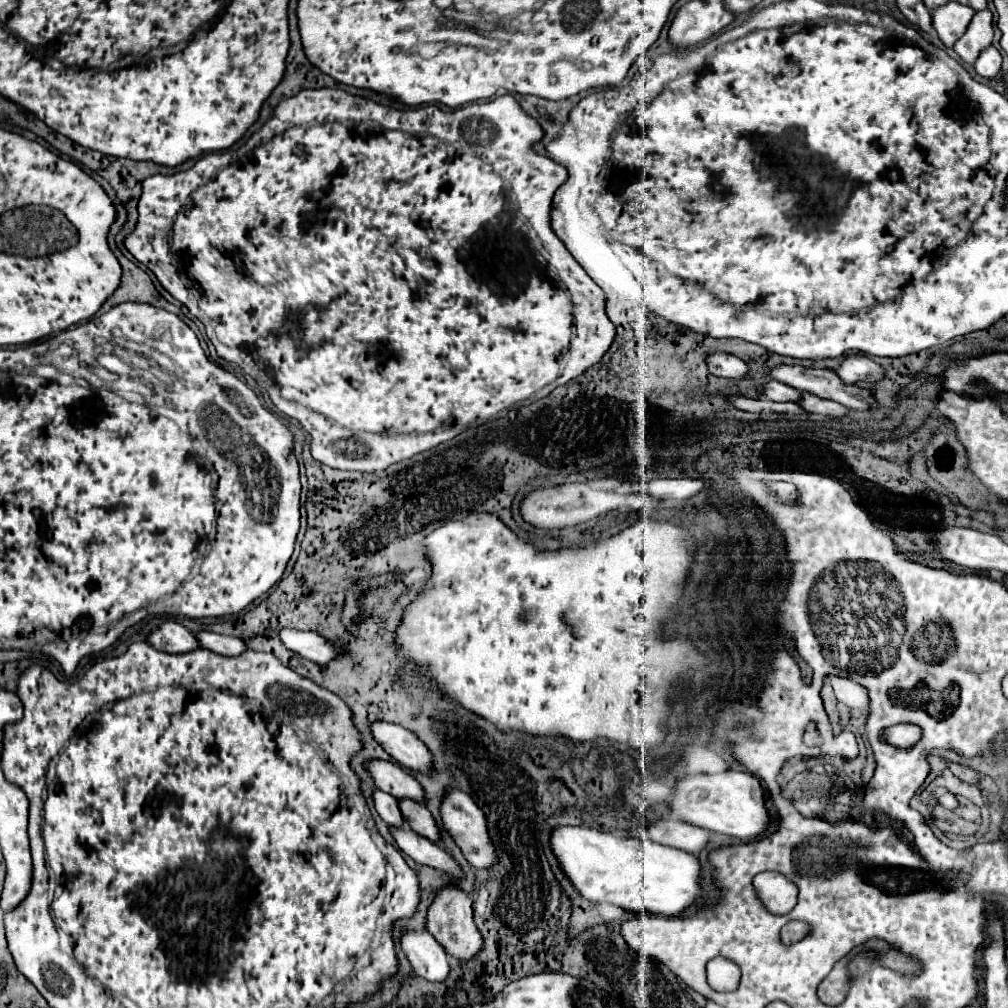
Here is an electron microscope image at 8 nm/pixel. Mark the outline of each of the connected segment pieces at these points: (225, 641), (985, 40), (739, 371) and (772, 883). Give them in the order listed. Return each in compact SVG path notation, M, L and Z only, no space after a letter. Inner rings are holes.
M198 632L196 638L202 648L208 648L222 656L236 656L246 650L244 642L234 636L222 636L222 634L214 634L214 632Z
M988 8L986 10L978 10L974 14L968 30L964 32L964 36L956 42L954 50L956 50L956 54L964 62L974 64L974 60L984 50L984 46L992 44L992 36L994 36L994 30L992 30L992 12Z
M712 352L706 356L706 364L708 364L708 370L710 374L714 376L722 376L722 378L744 378L744 374L748 372L748 366L732 356L732 354L726 354L726 352Z
M760 872L754 878L754 890L770 914L788 914L798 902L798 890L792 880L780 872Z

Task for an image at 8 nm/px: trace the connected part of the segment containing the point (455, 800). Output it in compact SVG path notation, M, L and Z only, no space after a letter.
M454 786L448 788L446 794L442 796L442 802L440 802L440 816L442 816L446 832L452 836L452 840L456 842L456 846L462 850L464 858L472 866L488 868L488 866L492 866L496 862L496 854L494 854L494 848L490 844L490 838L488 838L484 812L476 806L476 802L466 792L462 792L462 790L454 788Z

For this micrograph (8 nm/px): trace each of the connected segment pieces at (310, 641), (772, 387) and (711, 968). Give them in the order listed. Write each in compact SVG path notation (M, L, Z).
M284 628L280 630L280 640L284 646L288 646L288 650L294 650L294 654L300 654L302 658L316 664L328 664L336 656L336 646L316 632Z
M770 380L764 384L762 388L762 394L768 398L768 400L776 400L776 402L798 402L800 400L800 392L782 384L782 382L776 382L776 380Z
M712 958L706 966L708 984L716 992L730 992L736 990L740 982L740 968L726 958Z

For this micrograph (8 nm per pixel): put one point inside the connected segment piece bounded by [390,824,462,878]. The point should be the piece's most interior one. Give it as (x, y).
(420, 849)

